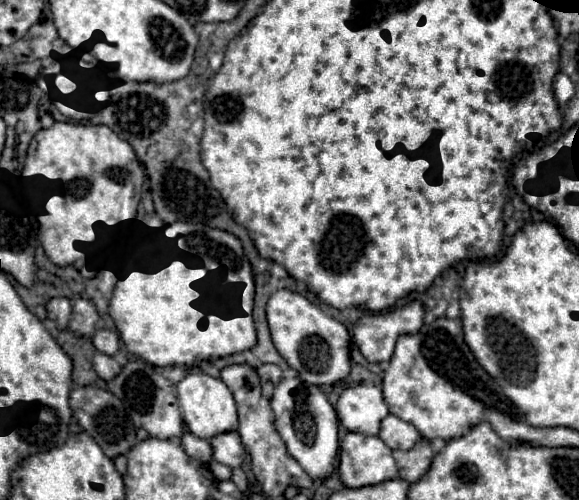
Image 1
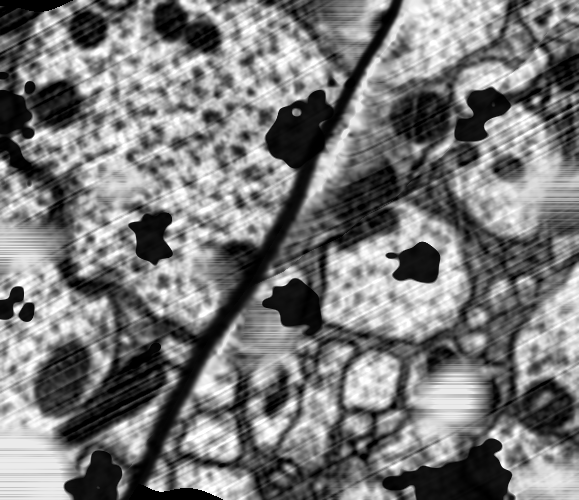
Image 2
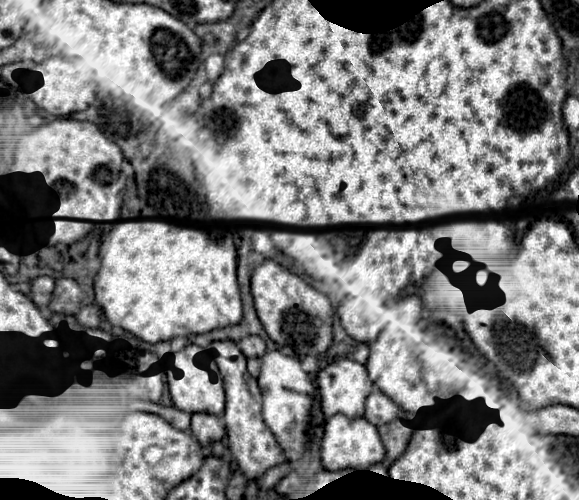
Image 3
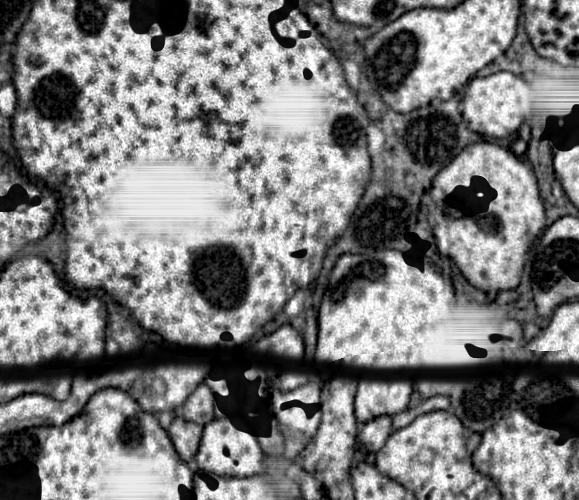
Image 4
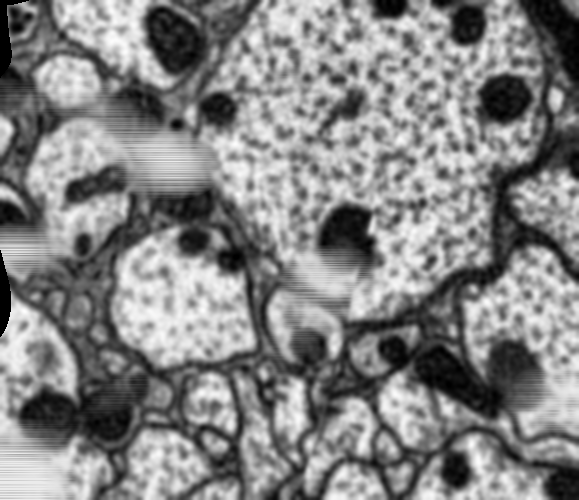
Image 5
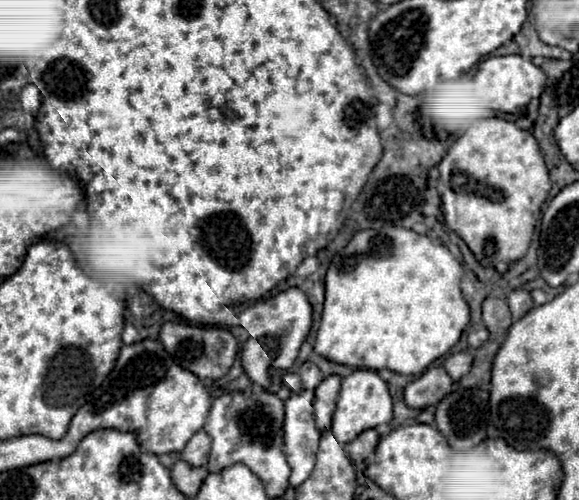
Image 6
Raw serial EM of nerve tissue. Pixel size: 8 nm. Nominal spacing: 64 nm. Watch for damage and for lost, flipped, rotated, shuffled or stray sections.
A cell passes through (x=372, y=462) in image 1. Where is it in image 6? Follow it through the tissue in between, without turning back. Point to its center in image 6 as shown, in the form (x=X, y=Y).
(x=236, y=489)

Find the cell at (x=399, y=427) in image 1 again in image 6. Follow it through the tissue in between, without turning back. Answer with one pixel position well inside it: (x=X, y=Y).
(x=197, y=452)

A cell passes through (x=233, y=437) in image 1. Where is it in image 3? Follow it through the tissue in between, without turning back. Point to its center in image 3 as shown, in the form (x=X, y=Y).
(x=205, y=428)

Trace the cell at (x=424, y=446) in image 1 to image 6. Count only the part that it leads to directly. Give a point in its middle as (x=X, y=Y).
(x=189, y=480)

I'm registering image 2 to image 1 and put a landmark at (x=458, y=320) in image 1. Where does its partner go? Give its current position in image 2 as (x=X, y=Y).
(x=121, y=347)

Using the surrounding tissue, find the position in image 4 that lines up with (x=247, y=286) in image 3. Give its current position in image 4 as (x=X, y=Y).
(x=305, y=349)

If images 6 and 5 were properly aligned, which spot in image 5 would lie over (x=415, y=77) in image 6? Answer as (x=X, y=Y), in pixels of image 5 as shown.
(x=158, y=76)

